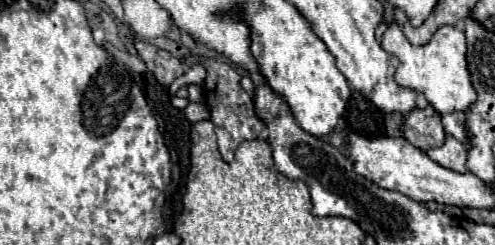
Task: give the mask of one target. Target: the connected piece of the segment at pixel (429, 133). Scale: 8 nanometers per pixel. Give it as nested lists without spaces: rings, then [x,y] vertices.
[[[432,107],[412,109],[402,121],[402,137],[414,147],[426,151],[444,143],[444,129],[438,113]]]

